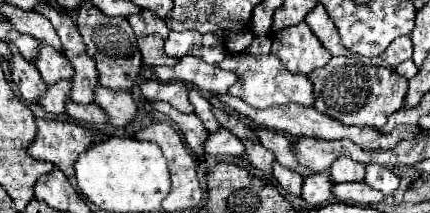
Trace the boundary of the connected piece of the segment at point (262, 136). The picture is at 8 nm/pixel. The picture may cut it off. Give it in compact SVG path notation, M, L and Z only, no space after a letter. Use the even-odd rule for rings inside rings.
M255 128L255 136L259 138L259 142L261 142L263 148L267 148L267 150L271 150L275 154L275 160L281 166L285 166L289 170L295 170L295 172L299 172L303 176L305 174L311 174L311 170L299 166L295 154L291 152L291 142L289 142L287 136L279 134L275 130L267 130L267 128Z

